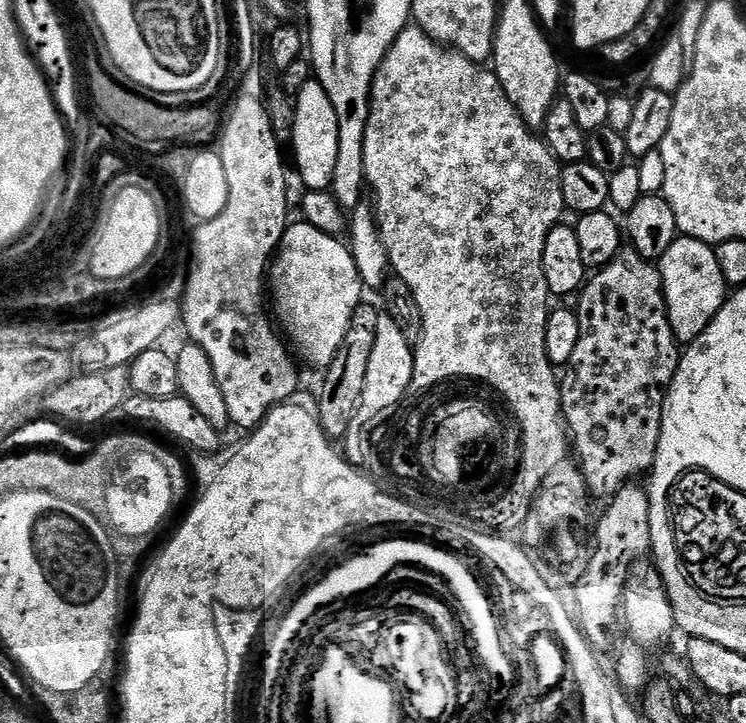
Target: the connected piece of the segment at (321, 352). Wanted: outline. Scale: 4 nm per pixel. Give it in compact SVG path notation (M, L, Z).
M303 220L285 228L273 257L268 276L270 304L276 307L275 319L284 327L283 335L297 353L301 352L317 370L328 367L346 338L354 310L362 303L366 285L353 260L351 249L339 237L330 236Z

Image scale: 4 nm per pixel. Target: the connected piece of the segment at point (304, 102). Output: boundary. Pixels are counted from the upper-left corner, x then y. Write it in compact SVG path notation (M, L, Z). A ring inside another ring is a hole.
M309 78L306 86L302 86L300 92L295 93L294 105L296 117L293 124L293 138L290 150L296 155L296 168L300 171L300 180L303 186L310 192L322 192L332 187L332 175L334 165L338 163L338 114L334 114L334 102L330 102L330 96L315 78Z

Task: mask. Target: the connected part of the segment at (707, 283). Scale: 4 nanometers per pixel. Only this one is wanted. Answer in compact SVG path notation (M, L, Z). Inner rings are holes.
M683 234L677 235L670 250L666 250L658 262L658 267L664 283L670 326L681 345L690 345L706 330L706 326L710 326L730 295L730 285L722 278L715 247Z

